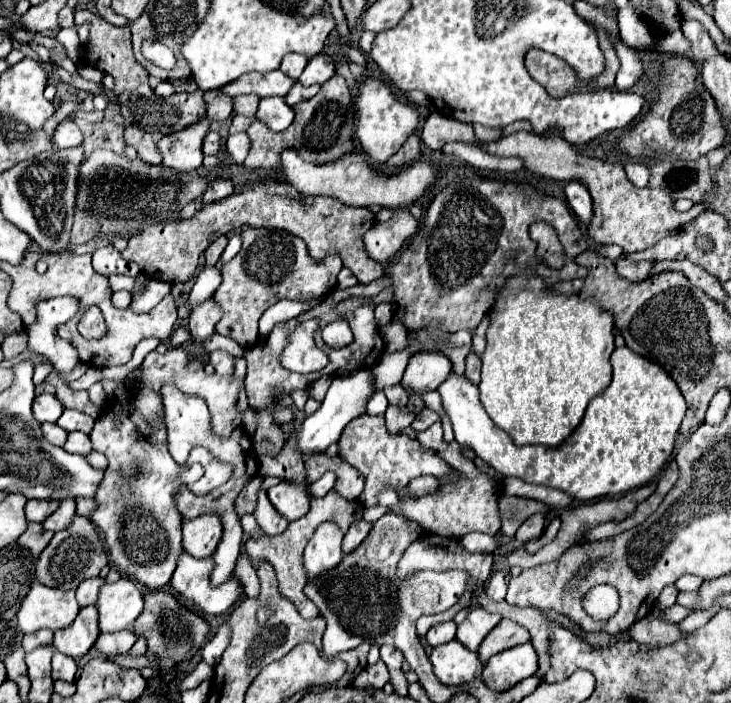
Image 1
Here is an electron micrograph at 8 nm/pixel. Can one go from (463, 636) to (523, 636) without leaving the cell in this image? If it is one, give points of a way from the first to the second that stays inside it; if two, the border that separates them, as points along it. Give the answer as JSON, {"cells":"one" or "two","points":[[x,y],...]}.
{"cells":"two","points":[[477,652],[480,649],[481,643],[485,640],[485,637],[488,637],[488,634],[499,624],[499,621],[501,621],[502,618]]}

